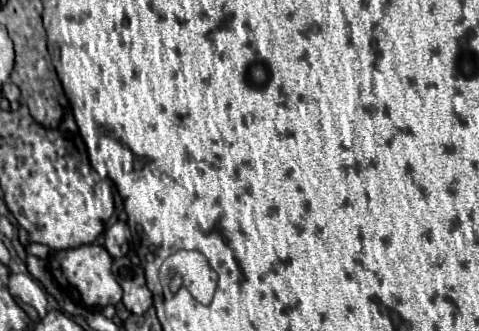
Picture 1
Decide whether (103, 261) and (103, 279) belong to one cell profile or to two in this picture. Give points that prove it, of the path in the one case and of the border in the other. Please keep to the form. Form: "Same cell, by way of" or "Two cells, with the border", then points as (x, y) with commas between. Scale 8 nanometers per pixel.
Same cell, by way of (103, 270)

